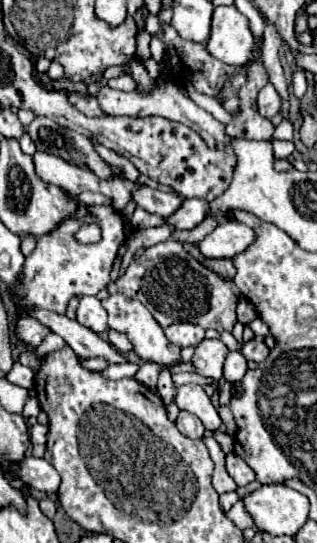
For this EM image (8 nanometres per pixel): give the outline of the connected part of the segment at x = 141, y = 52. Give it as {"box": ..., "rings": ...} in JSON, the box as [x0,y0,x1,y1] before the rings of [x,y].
{"box":[136,30,152,60],"rings":[[[146,30],[138,34],[138,52],[136,52],[136,58],[140,58],[140,60],[148,60],[150,58],[150,38],[152,38],[152,34],[148,34]]]}

